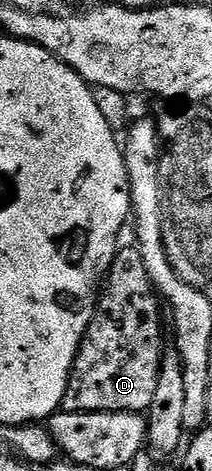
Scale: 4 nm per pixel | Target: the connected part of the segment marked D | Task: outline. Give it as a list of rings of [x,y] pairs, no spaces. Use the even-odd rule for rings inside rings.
[[[120,247],[111,263],[111,270],[105,280],[98,304],[95,305],[95,317],[87,327],[75,364],[71,368],[71,377],[63,395],[61,405],[64,412],[142,412],[146,413],[154,400],[159,368],[162,366],[165,346],[163,346],[163,324],[159,321],[161,300],[157,290],[151,285],[145,262],[138,247]]]

